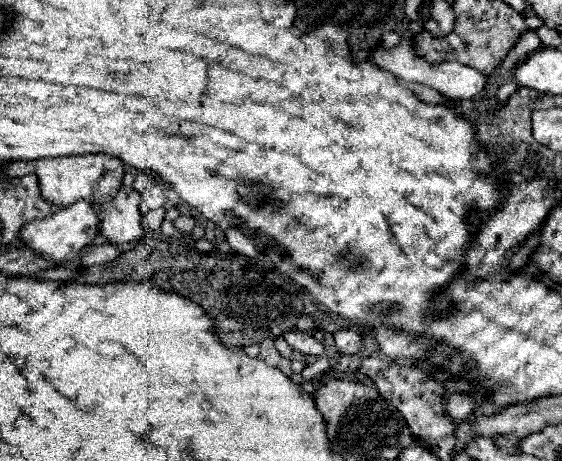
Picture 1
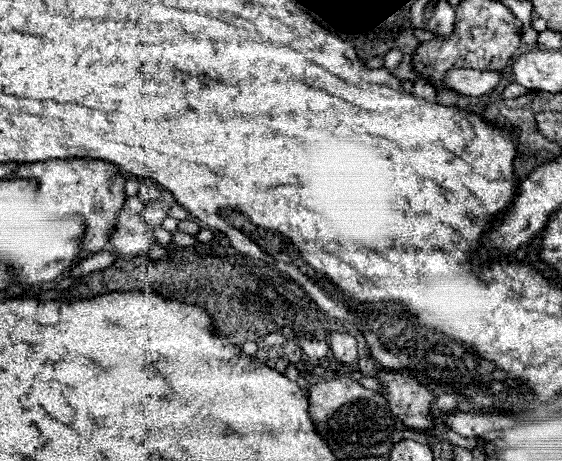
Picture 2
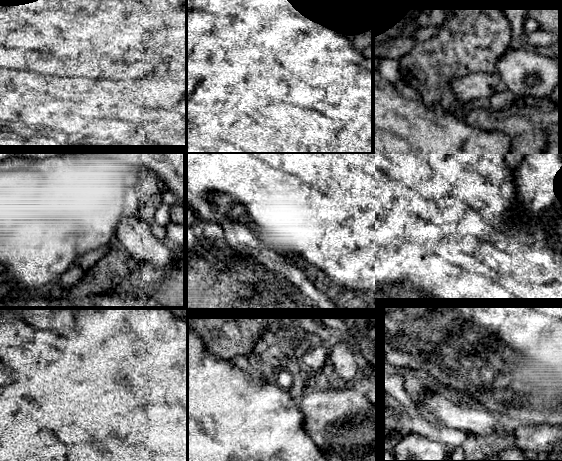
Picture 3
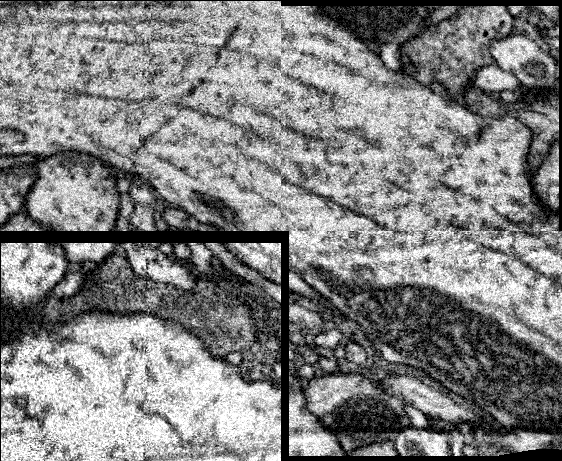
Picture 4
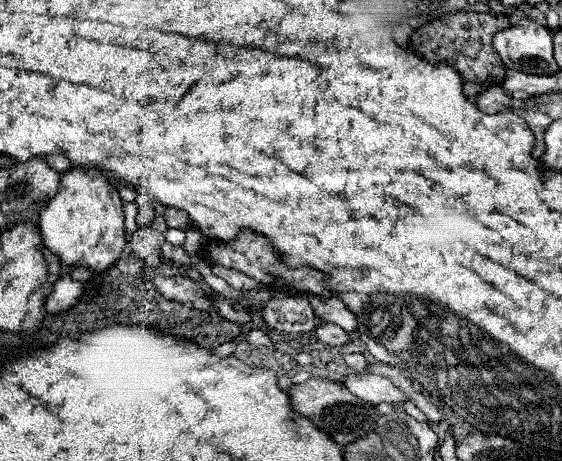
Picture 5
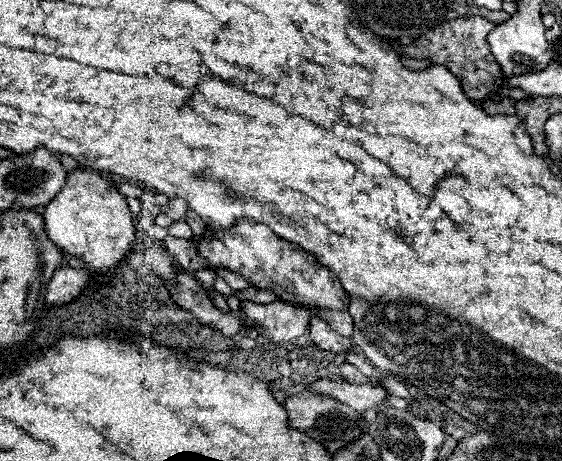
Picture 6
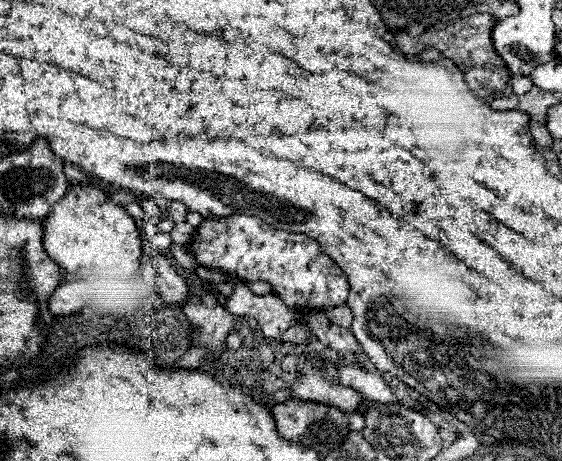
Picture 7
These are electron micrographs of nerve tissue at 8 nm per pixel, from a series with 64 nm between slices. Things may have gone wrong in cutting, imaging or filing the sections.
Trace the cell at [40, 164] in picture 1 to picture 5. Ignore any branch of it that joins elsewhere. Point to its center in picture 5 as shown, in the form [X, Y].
[85, 224]

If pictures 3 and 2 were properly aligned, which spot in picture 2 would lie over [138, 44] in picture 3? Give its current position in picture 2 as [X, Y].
[136, 44]

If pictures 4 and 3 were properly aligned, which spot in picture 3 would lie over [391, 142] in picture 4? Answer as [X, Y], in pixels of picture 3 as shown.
[396, 149]

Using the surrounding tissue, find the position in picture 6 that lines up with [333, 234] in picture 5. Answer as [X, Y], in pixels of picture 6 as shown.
[334, 232]

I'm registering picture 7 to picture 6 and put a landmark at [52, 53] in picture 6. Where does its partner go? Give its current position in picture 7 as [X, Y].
[56, 41]

